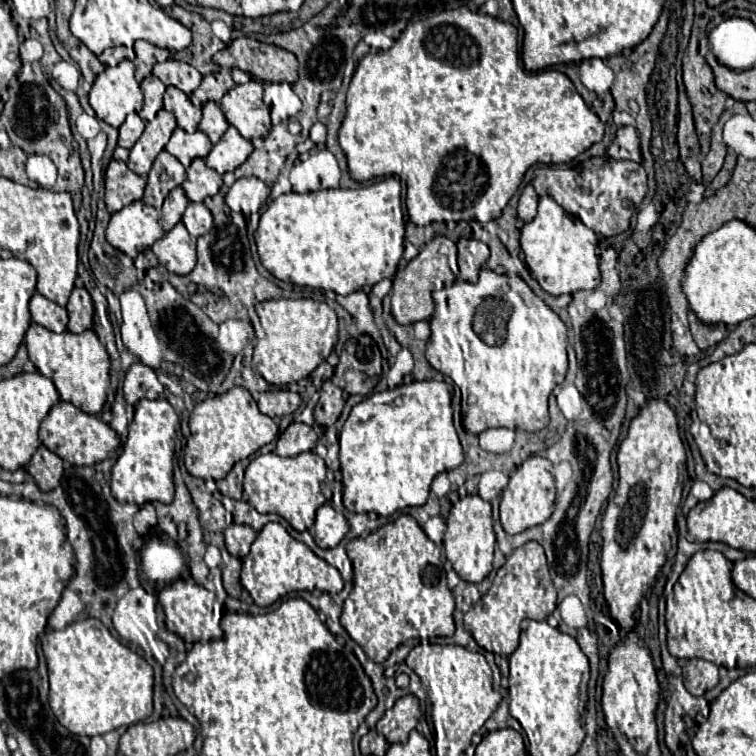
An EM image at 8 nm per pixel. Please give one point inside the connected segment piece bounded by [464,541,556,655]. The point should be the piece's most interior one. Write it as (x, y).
(522, 588)

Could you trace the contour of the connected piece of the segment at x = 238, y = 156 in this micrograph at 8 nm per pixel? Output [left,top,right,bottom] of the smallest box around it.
[204,127,254,175]

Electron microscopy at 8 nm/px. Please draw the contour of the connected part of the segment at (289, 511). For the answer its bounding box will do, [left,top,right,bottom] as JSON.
[244,451,332,531]

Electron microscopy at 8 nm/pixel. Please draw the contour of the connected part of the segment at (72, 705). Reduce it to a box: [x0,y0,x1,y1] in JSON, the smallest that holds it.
[42,619,152,735]

